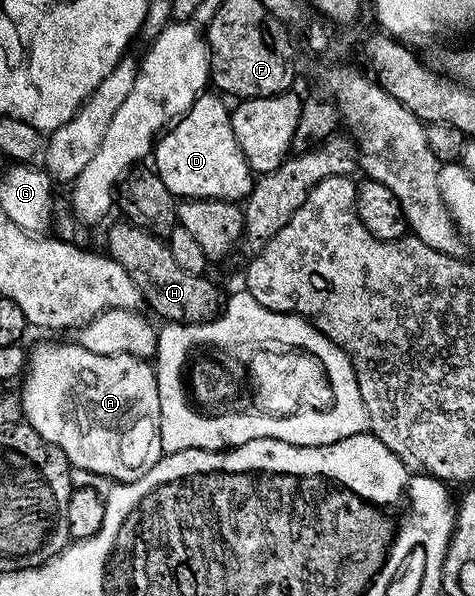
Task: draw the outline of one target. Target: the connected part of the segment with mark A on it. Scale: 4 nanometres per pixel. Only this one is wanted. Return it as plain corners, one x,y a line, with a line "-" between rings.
77,342
71,344
39,344
35,349
30,349
29,359
22,373
23,392
18,393
19,404
23,407
23,420
30,424
31,429
43,439
46,444
57,446
65,454
68,465
71,468
91,471
95,475
106,477
111,482
126,482
141,478
141,474
149,474
153,466
163,457
164,450
161,446
161,434
159,433
159,391
157,390
157,378
154,367
148,361
138,360
129,354
93,354
93,350
85,350

